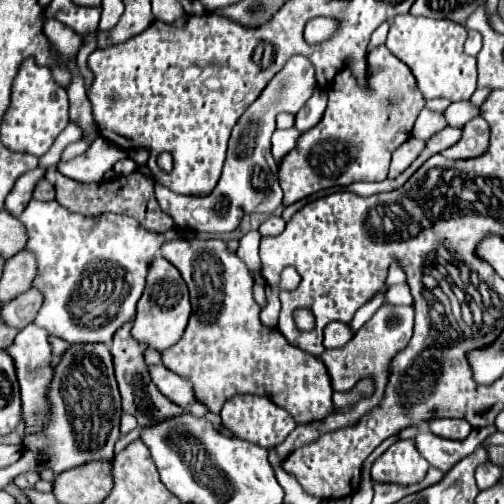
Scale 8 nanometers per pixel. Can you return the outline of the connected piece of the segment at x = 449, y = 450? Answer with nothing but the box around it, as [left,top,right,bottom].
[416,426,496,472]

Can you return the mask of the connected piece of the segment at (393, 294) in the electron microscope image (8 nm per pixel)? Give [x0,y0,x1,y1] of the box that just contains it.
[386,284,412,306]

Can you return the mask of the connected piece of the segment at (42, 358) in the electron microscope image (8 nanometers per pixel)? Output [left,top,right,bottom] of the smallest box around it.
[8,324,52,432]

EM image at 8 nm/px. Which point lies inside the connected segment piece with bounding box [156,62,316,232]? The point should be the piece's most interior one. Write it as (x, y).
(249, 183)

